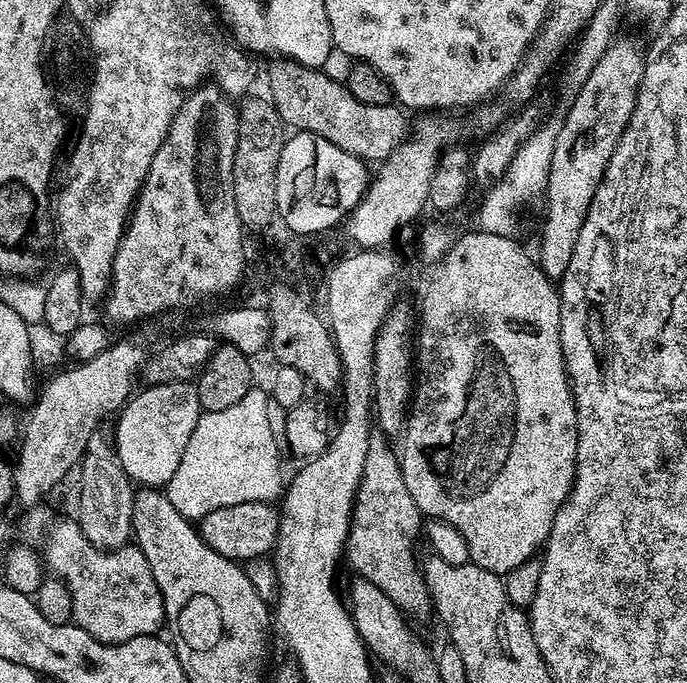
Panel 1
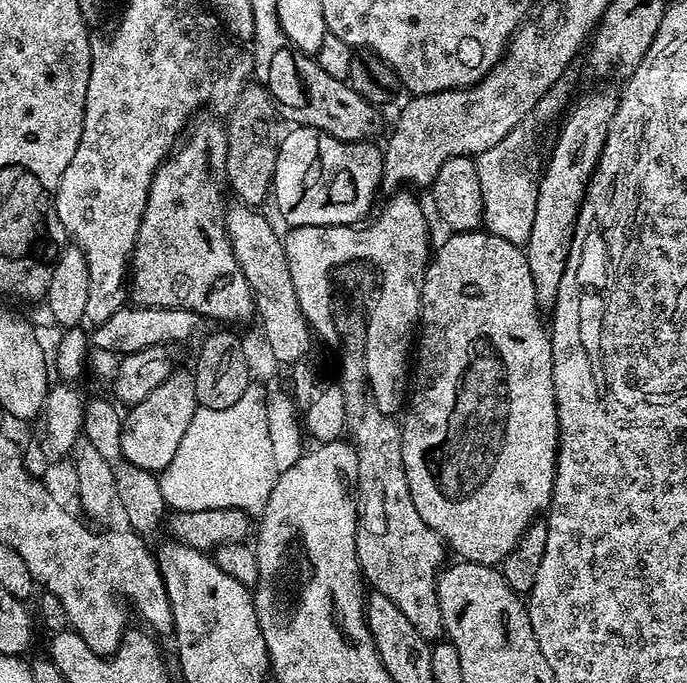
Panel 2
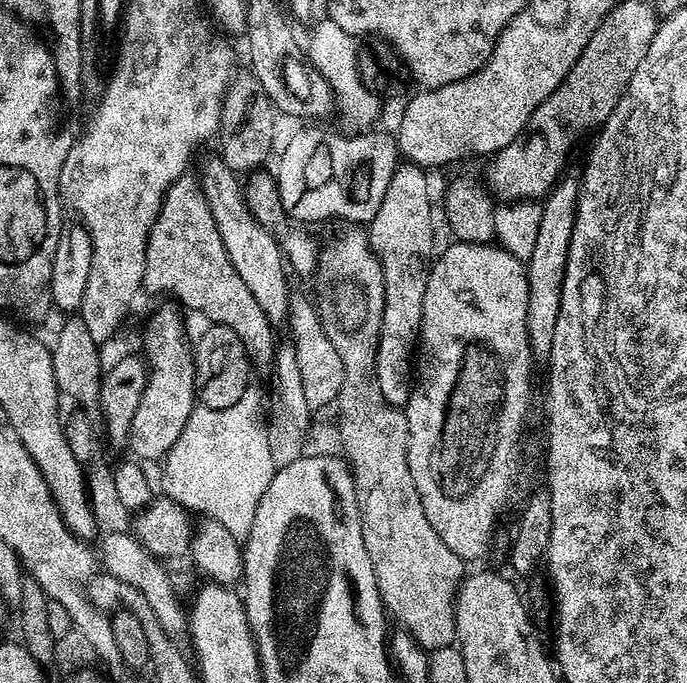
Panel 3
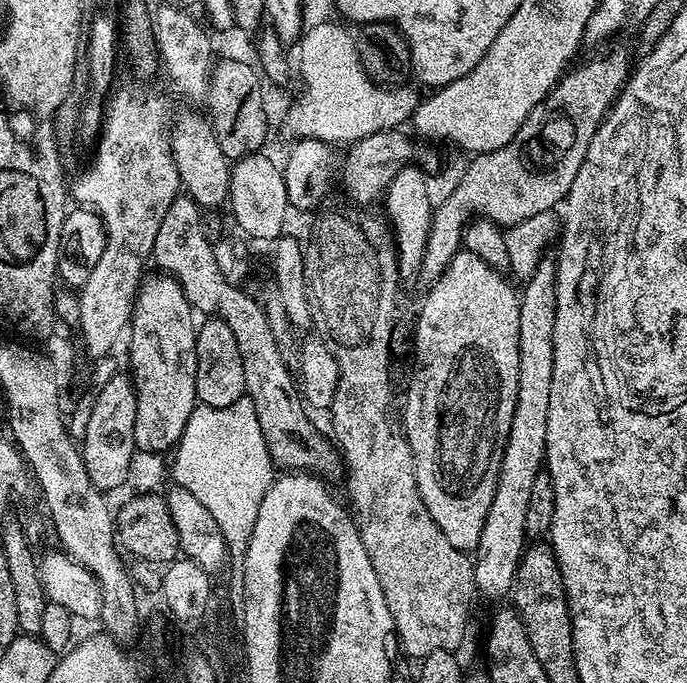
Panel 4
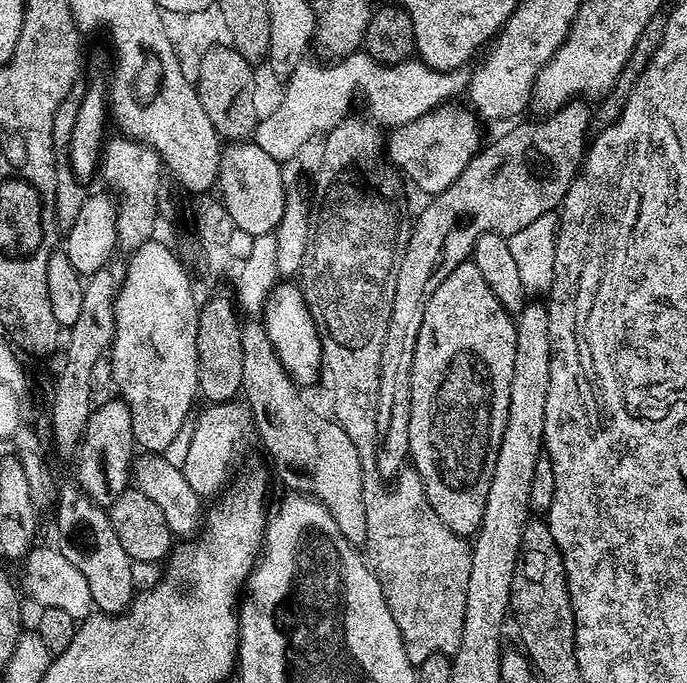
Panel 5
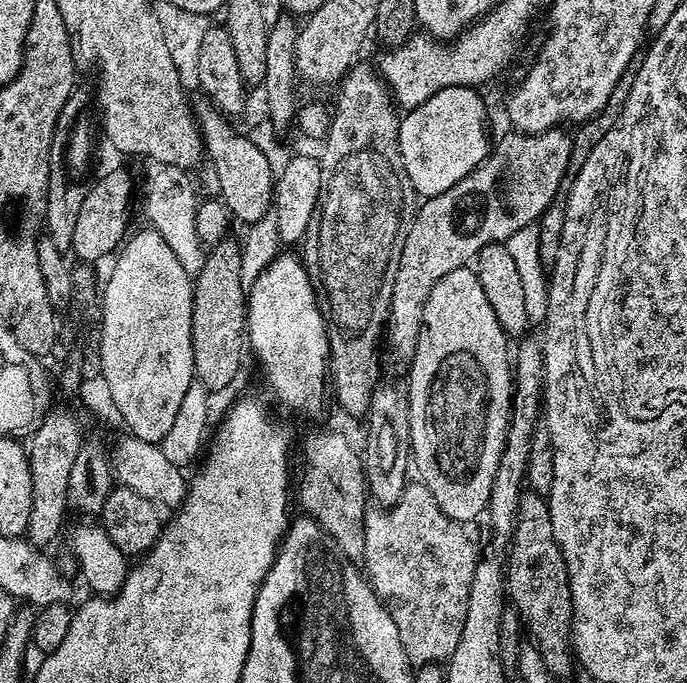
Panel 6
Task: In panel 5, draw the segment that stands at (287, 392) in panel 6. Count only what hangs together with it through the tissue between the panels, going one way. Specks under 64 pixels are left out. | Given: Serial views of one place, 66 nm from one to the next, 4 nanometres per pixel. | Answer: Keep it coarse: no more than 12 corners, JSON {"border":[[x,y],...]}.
{"border":[[277,283],[262,323],[300,386],[324,351],[299,283]]}

